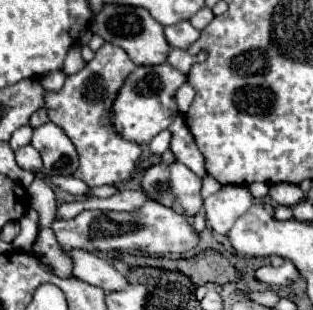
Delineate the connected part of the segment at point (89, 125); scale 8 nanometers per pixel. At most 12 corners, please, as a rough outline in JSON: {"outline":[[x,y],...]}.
{"outline":[[105,42],[61,92],[45,94],[51,122],[79,152],[87,186],[127,180],[139,144],[109,122],[133,70]]}

